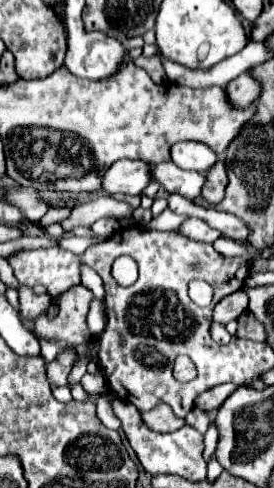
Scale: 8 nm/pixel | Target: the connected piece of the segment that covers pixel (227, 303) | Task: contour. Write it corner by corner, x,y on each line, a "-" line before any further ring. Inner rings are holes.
244,291
230,293
228,297
224,297
224,299
214,307
214,321
228,323
228,321
236,319
238,315
242,315
246,309
248,309
248,297
244,295

